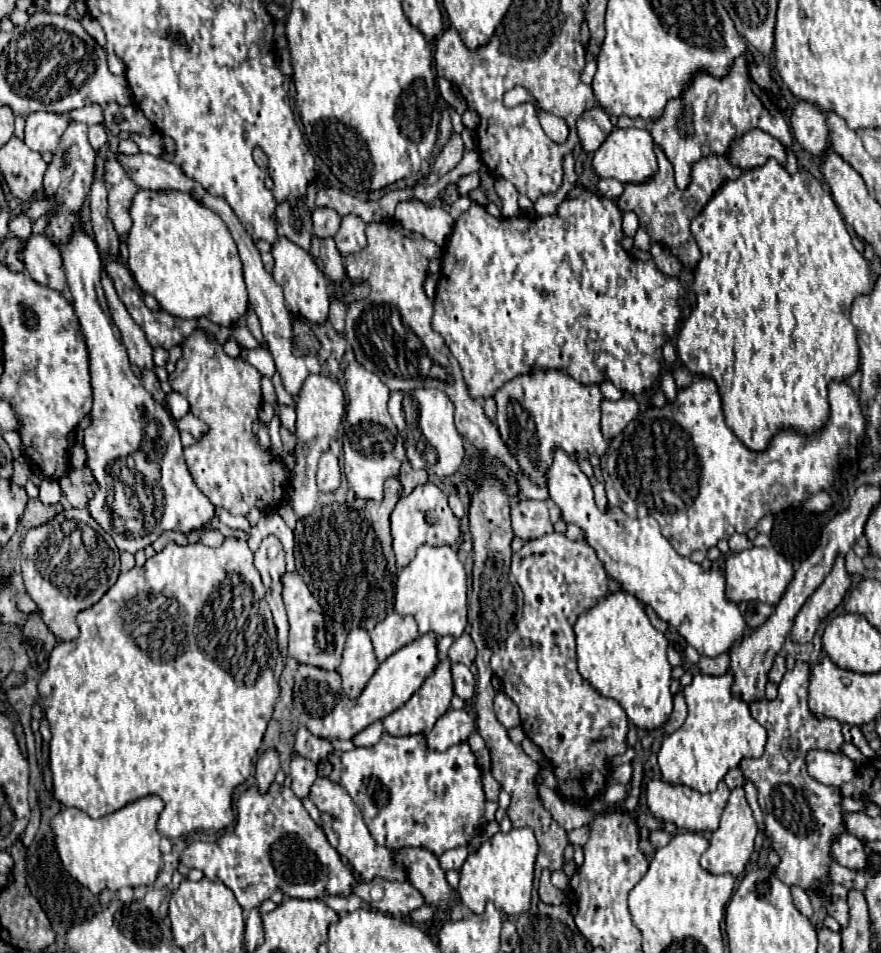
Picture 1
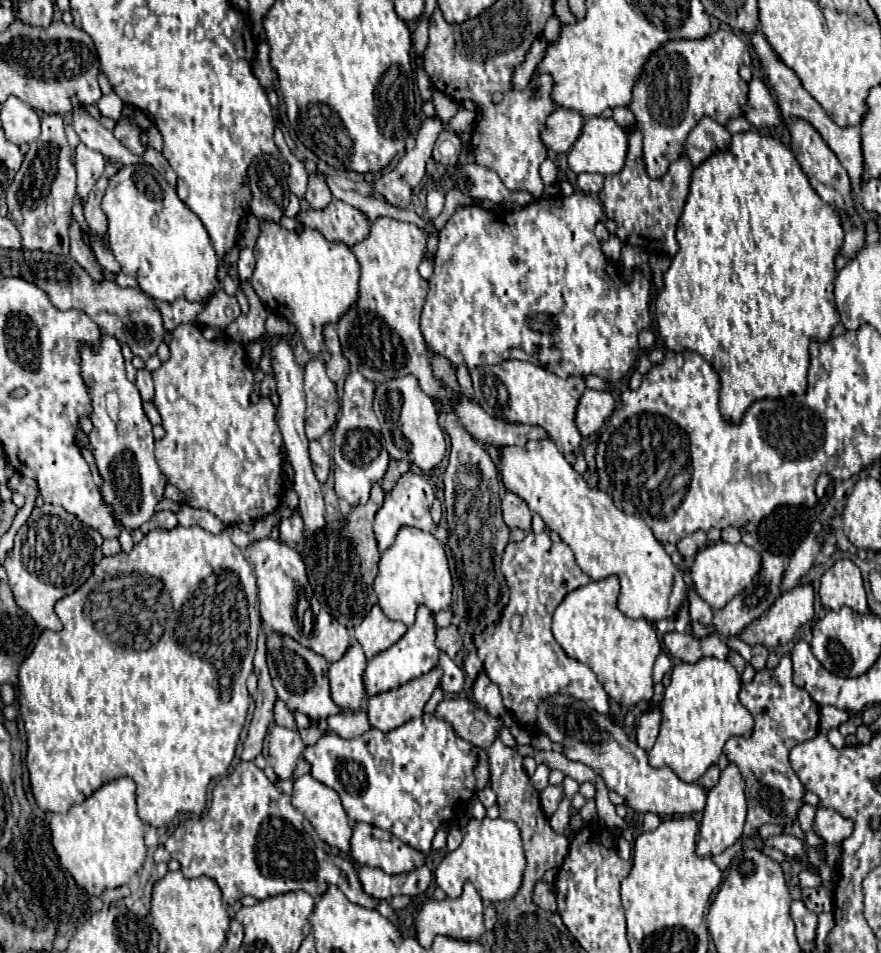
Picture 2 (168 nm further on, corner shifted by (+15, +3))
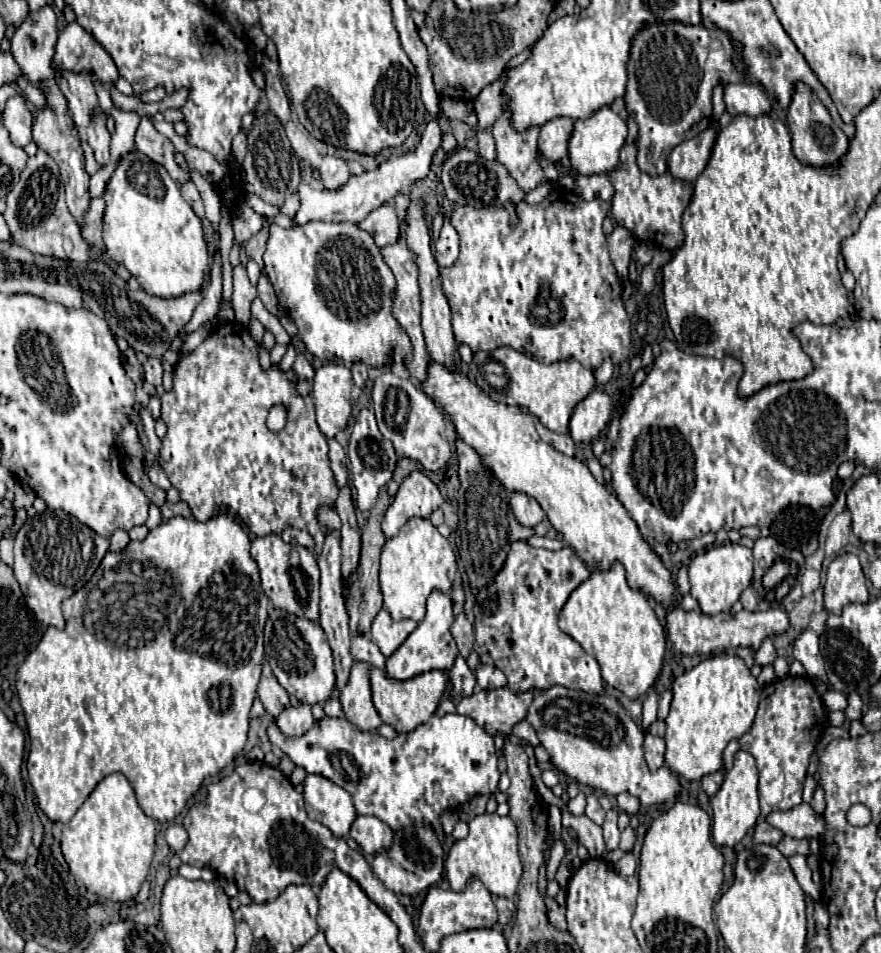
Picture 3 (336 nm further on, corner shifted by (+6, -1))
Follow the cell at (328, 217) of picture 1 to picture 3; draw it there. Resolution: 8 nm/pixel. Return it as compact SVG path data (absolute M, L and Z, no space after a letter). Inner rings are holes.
M327 156L321 162L321 180L325 188L339 188L351 176L349 164L343 158Z

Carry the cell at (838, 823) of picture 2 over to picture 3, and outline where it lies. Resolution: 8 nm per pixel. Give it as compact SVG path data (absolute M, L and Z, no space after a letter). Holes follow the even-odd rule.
M801 802L797 808L791 808L791 810L771 812L771 814L767 814L765 820L773 828L781 830L785 836L791 836L795 840L799 840L799 838L821 838L821 832L825 832L825 822L805 802Z

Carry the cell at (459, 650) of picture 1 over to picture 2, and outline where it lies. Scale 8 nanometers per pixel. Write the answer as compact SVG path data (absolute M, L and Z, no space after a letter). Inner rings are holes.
M448 626L448 628L440 628L438 636L436 636L436 646L440 652L446 652L448 656L456 656L458 650L462 648L462 636L458 632L456 626Z

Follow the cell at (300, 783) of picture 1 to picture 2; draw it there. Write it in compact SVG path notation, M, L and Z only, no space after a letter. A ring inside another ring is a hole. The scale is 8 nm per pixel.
M274 726L268 734L268 750L270 750L270 766L274 768L280 780L292 780L298 760L302 758L304 744L298 732L288 728Z

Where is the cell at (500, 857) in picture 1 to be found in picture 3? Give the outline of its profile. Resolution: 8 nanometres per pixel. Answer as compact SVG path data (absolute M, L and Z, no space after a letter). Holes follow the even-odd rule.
M479 814L469 822L469 834L463 840L457 840L445 860L445 874L451 884L451 890L461 892L471 876L479 878L493 896L513 898L521 880L521 860L517 852L517 828L509 816Z

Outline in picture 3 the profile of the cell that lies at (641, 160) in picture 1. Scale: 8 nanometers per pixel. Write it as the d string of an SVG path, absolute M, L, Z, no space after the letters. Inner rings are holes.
M603 106L595 110L585 120L575 120L573 132L569 138L569 158L575 172L581 172L585 176L589 174L609 174L613 168L617 168L619 150L623 148L627 138L627 124L615 114L609 106Z

